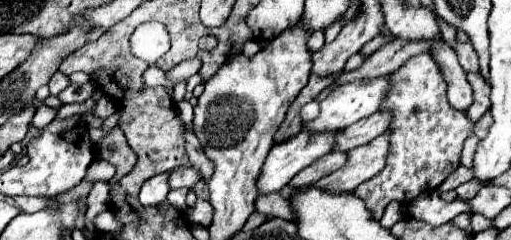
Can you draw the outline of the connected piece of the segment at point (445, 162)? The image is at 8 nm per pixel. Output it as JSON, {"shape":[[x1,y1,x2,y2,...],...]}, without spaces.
{"shape":[[422,53,422,55,408,59,406,65,402,65,396,73,392,73,392,91,388,93,388,97,384,99,384,103,380,107,380,109,392,111,392,115,394,115,394,121,390,125,392,139,390,139,388,161,386,161,386,167,374,179,368,179,366,183,362,183,354,189,354,195,366,203,366,207,372,211,374,219,382,217,384,207,390,201,394,201,394,199,412,201,426,189,430,189,430,191,436,189,454,169,460,167,460,151,462,151,468,135,474,135,474,121,470,121,466,117,466,113,460,113,450,107,450,103,446,99,446,91,448,91,448,85,444,83,444,77,440,75,440,65,436,63,436,59,432,59,430,53]]}

